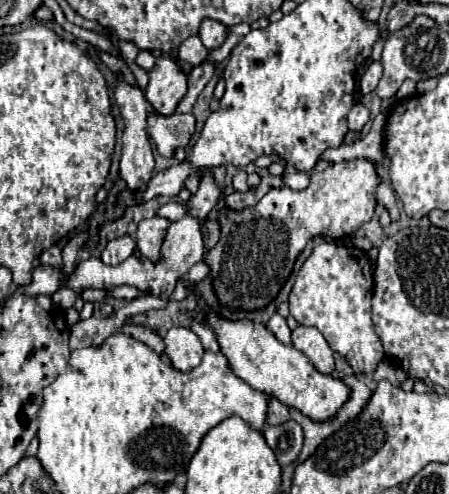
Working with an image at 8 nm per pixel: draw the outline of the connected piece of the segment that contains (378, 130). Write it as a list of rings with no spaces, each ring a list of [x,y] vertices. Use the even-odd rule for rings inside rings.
[[[382,113],[376,115],[372,121],[370,133],[364,139],[352,145],[340,145],[336,149],[326,149],[320,155],[320,159],[330,161],[330,163],[340,163],[342,159],[356,159],[356,157],[364,157],[370,161],[384,159],[384,123],[386,123],[386,117]]]

